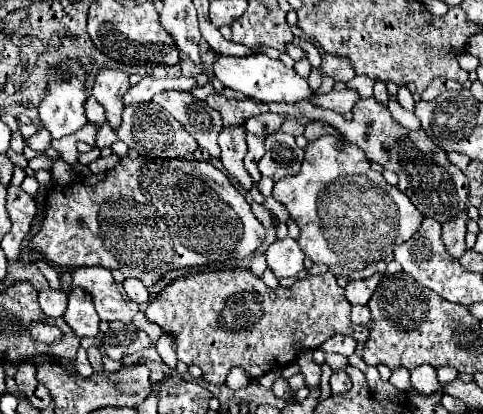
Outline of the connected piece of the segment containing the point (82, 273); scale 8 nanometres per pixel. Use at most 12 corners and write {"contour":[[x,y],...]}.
{"contour":[[102,266],[70,270],[100,320],[130,324],[138,304]]}

